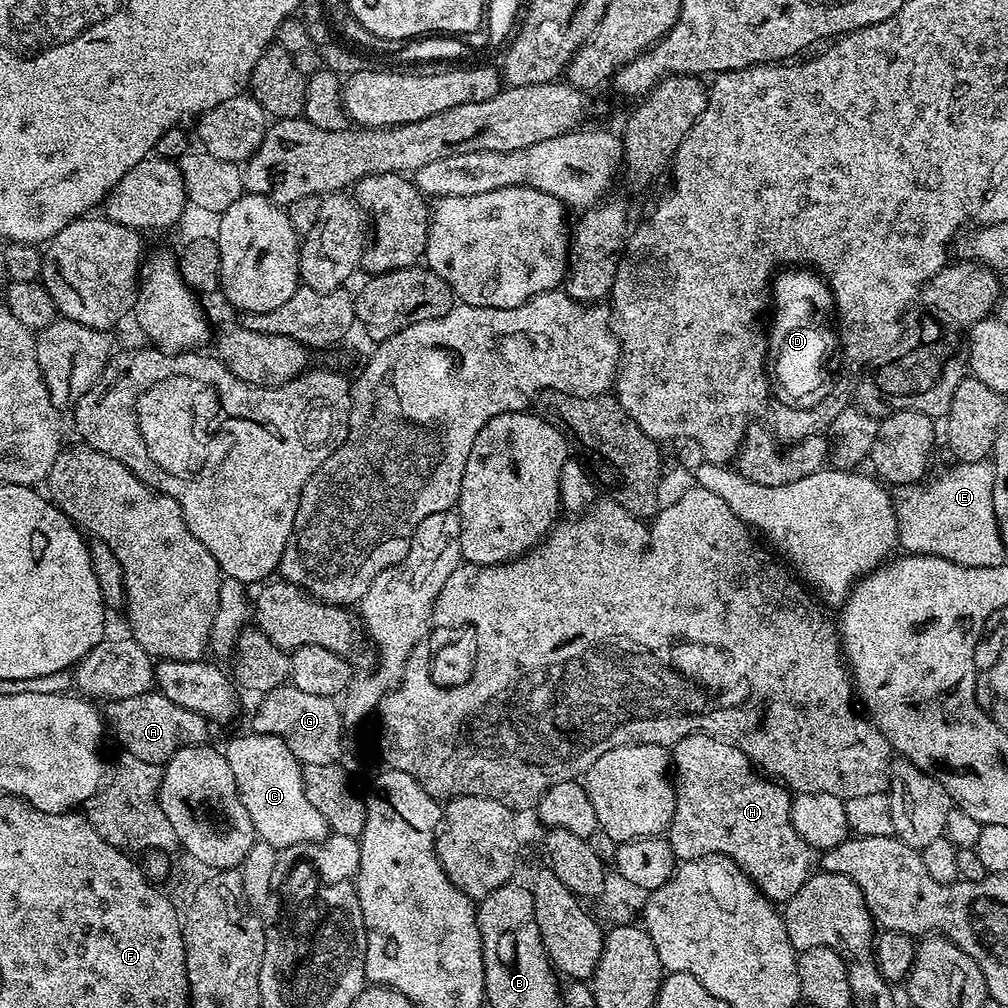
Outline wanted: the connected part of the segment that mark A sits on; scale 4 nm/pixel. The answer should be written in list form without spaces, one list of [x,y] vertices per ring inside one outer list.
[[[158,690],[107,701],[103,705],[102,715],[107,727],[116,731],[121,744],[119,747],[123,751],[134,754],[134,758],[142,758],[142,762],[161,766],[167,764],[174,754],[178,754],[178,750],[195,744],[207,745],[208,735],[213,728],[205,716],[194,714],[194,710],[186,710],[186,706],[178,706],[178,702],[170,702],[170,698],[166,698]]]

